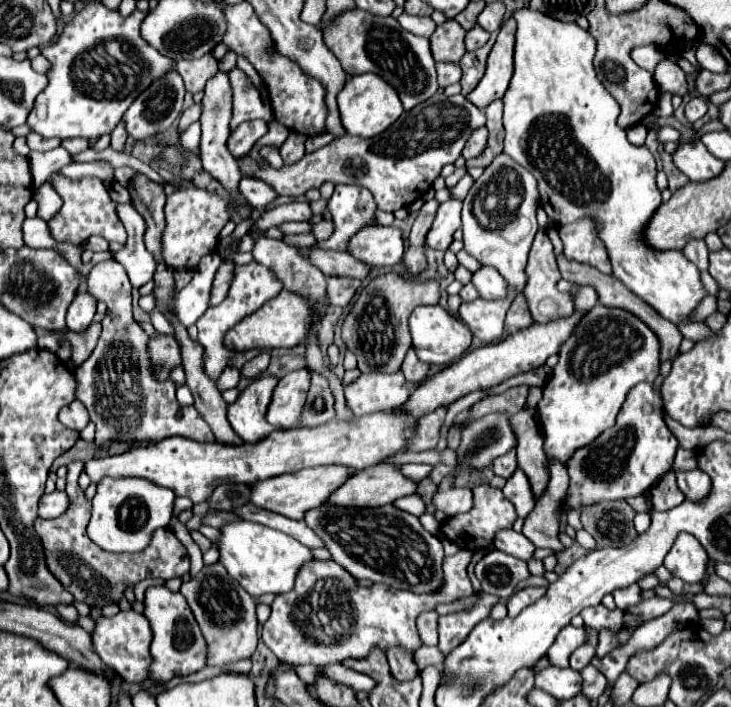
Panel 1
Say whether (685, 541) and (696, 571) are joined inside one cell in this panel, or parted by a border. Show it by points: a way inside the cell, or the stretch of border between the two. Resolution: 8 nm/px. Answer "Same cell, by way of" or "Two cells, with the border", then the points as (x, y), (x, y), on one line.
Same cell, by way of (700, 567)

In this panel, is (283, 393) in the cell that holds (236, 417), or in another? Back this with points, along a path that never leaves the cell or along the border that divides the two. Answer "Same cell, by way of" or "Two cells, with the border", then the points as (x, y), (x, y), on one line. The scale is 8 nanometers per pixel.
Two cells, with the border (277, 429), (276, 427), (273, 427), (265, 419), (265, 413), (268, 411), (268, 406), (270, 405), (274, 388), (278, 385), (279, 379)

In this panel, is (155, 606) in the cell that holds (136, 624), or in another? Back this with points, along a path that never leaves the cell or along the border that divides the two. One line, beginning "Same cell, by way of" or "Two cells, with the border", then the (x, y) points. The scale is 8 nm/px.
Two cells, with the border (143, 613), (152, 627), (153, 634), (150, 646), (153, 664), (149, 678)

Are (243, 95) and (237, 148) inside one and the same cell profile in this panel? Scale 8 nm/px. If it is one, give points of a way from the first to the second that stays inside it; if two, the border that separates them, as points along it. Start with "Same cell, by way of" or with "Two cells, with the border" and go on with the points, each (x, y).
Two cells, with the border (231, 129), (237, 128), (241, 123), (253, 119), (265, 120), (265, 122), (269, 124)

